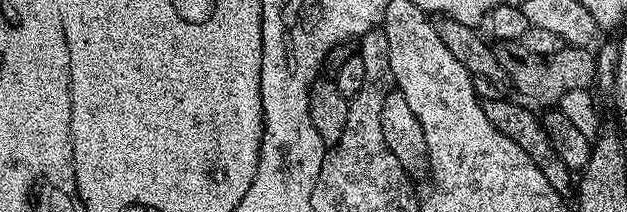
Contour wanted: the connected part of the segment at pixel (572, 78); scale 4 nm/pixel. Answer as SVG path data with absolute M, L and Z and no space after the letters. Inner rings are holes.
M520 41L495 42L493 48L496 61L500 61L500 69L504 69L508 83L523 95L523 100L531 104L539 103L542 109L553 108L562 100L564 93L572 93L572 89L587 89L596 79L596 55L585 46L564 45L551 55L532 53L532 49L528 49Z

